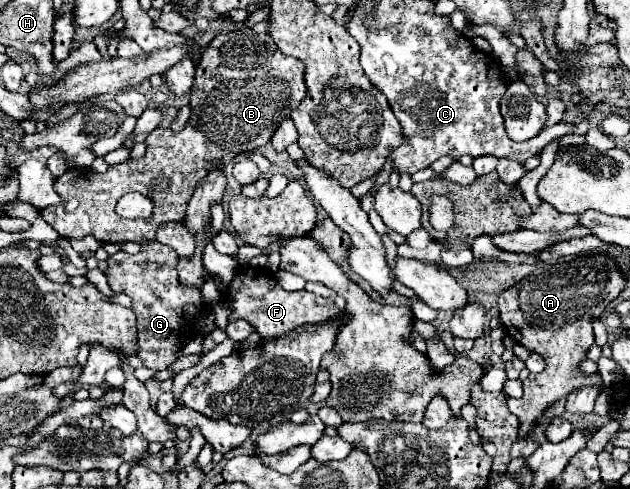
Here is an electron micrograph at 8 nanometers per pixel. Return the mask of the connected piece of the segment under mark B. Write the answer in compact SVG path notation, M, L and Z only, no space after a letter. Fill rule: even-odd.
M240 29L216 35L196 63L190 123L178 133L162 127L154 129L146 137L148 151L142 159L112 165L106 173L84 167L68 169L56 179L54 189L64 201L78 199L78 209L68 213L64 205L56 205L40 213L60 237L68 239L82 239L86 235L94 235L102 243L142 243L144 239L154 239L160 223L184 221L188 201L198 181L210 171L212 159L226 165L232 157L270 143L278 123L298 107L302 97L306 97L304 63L282 55L268 33L260 35L252 29ZM130 191L142 191L142 195L152 199L154 211L148 219L122 219L114 213L116 201Z

